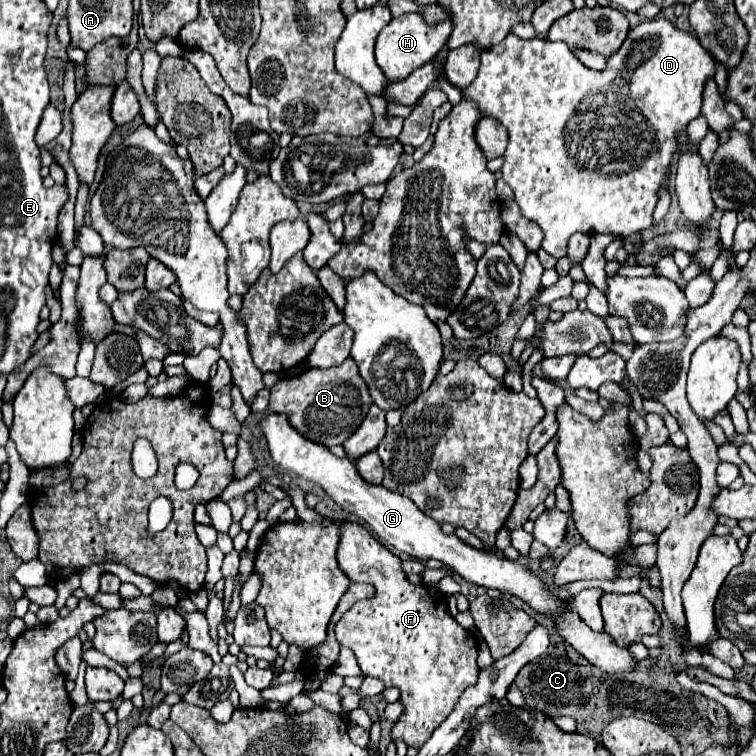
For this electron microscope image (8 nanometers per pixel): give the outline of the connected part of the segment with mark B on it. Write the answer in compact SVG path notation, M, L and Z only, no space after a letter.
M352 357L336 367L308 369L296 377L282 379L270 391L272 395L268 409L290 415L290 423L294 423L302 435L318 443L326 443L326 447L342 445L358 429L372 405L368 385Z

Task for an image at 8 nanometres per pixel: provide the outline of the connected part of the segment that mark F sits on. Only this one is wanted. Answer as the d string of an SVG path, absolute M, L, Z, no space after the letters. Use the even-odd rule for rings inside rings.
M344 521L340 523L340 547L338 547L338 565L348 575L350 581L366 581L376 587L374 599L358 601L352 609L344 613L344 617L336 623L336 639L342 647L354 651L358 665L364 675L376 677L384 683L384 687L400 689L400 703L404 705L404 713L392 725L392 741L404 741L408 747L422 747L436 727L454 711L460 695L478 681L478 643L470 631L456 623L456 619L448 613L446 595L436 591L438 587L430 585L412 585L404 571L402 561L390 553L378 539L370 535L362 525Z

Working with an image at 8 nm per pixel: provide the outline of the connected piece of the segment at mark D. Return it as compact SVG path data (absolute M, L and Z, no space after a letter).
M664 17L652 19L652 21L644 21L638 27L634 27L626 41L622 43L622 47L612 53L606 59L606 69L604 71L594 71L588 69L586 65L582 65L574 53L568 49L568 45L564 41L546 41L546 39L520 39L514 33L510 33L502 43L486 49L482 53L482 63L480 63L480 71L478 77L462 91L464 99L470 99L478 105L478 111L482 115L494 117L498 119L506 129L508 129L508 147L504 151L504 165L502 165L502 179L512 187L514 191L514 199L520 205L520 211L526 219L538 223L538 227L544 231L544 239L542 239L542 249L546 253L550 253L552 257L560 259L566 255L566 245L568 239L576 233L576 231L592 231L592 235L596 233L608 233L608 235L620 235L620 237L630 237L634 233L640 233L642 229L648 229L652 225L652 211L658 203L658 193L662 191L664 183L670 181L670 165L672 165L672 157L678 151L678 135L682 131L686 131L688 123L692 119L696 119L700 115L700 107L702 107L702 89L708 77L714 75L714 61L708 55L708 51L698 43L696 37L692 37L686 31L680 31L678 27L674 27L670 21L666 21Z

